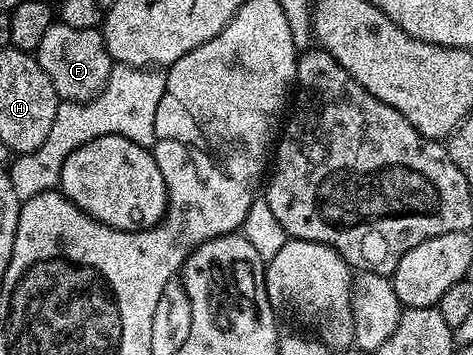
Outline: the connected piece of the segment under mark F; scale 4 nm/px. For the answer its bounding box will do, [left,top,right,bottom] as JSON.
[35,21,115,103]

